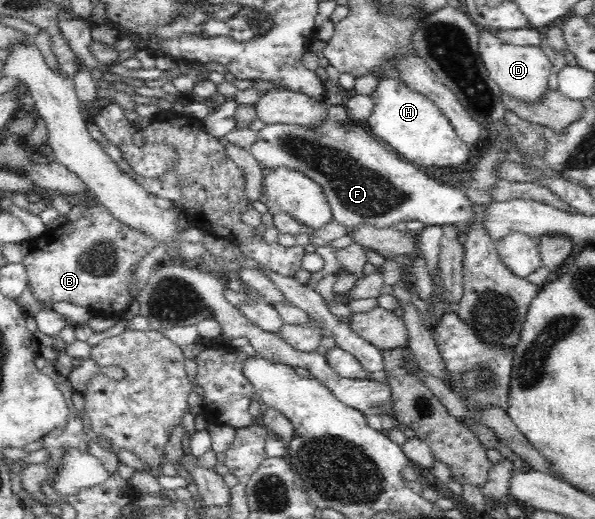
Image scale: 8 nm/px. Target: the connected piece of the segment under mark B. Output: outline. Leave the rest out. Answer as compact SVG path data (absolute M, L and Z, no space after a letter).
M83 196L80 201L82 214L77 220L52 229L55 234L41 235L25 245L23 264L26 267L28 284L35 300L43 302L43 308L51 308L57 302L71 302L85 306L93 316L113 318L126 311L130 306L129 291L133 272L139 268L145 254L149 254L158 245L155 236L133 228L111 214L111 211L95 196Z

